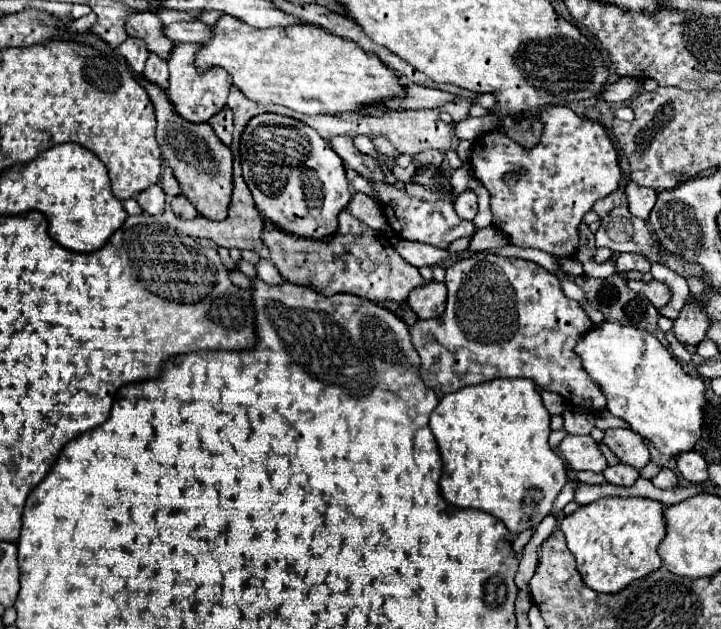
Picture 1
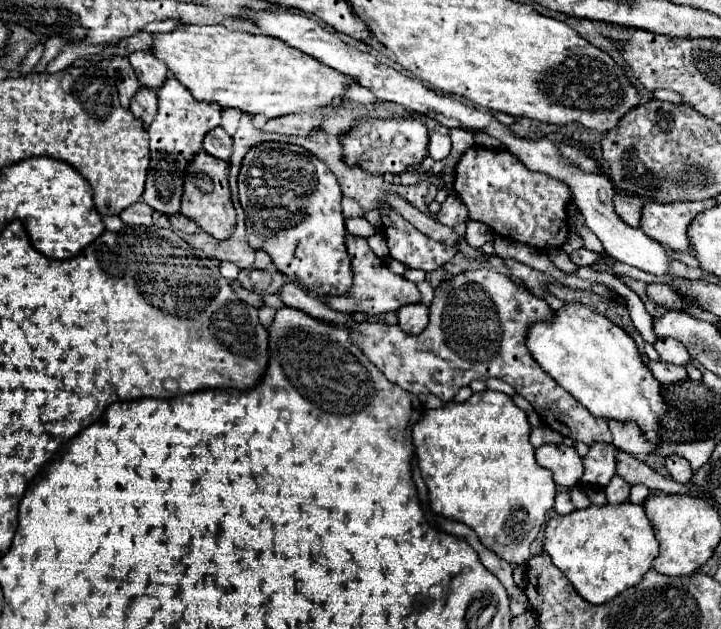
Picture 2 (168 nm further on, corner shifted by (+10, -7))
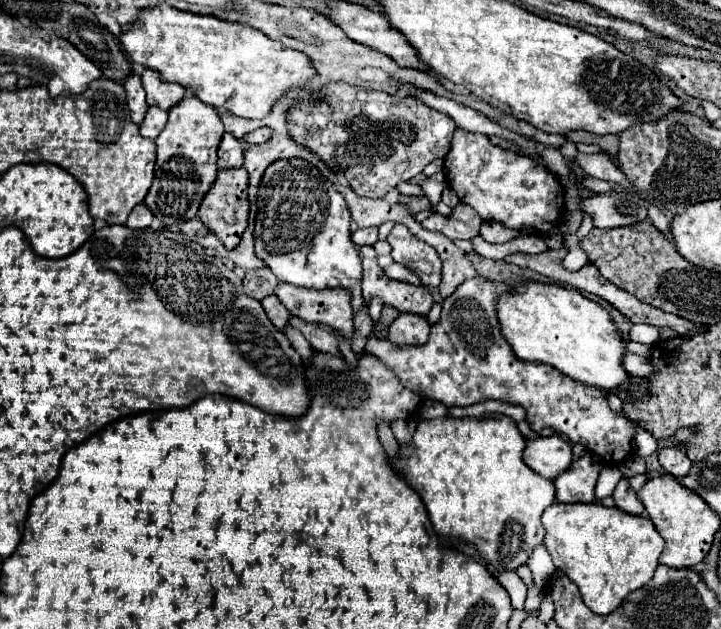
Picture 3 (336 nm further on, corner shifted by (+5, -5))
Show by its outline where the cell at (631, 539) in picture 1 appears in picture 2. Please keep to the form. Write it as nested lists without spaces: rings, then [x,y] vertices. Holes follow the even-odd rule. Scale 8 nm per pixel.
[[[623,502],[619,506],[605,504],[605,506],[595,506],[591,504],[589,508],[583,510],[573,510],[571,514],[551,514],[547,528],[545,528],[545,542],[543,550],[551,556],[553,564],[571,580],[575,590],[581,594],[591,604],[605,604],[613,600],[617,594],[623,590],[635,586],[641,582],[645,572],[651,568],[653,560],[657,558],[659,542],[655,540],[653,528],[645,516],[643,506]]]

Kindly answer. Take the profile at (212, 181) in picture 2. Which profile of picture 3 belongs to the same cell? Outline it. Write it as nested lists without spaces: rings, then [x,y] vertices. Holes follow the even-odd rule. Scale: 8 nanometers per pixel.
[[[244,168],[236,170],[220,170],[216,182],[212,184],[212,190],[204,196],[198,218],[208,226],[208,230],[222,240],[226,250],[232,250],[238,246],[246,226],[248,226],[248,212],[250,212],[250,202],[248,202],[248,172]]]

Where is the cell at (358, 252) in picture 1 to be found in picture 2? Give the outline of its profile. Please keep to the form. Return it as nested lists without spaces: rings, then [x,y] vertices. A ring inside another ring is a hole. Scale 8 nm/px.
[[[345,236],[347,252],[351,256],[351,270],[353,270],[353,284],[351,288],[341,296],[319,296],[331,310],[353,314],[353,312],[367,312],[367,314],[385,314],[395,312],[405,304],[421,302],[421,294],[413,282],[409,282],[405,276],[393,274],[379,256],[369,248],[365,238],[359,236]]]

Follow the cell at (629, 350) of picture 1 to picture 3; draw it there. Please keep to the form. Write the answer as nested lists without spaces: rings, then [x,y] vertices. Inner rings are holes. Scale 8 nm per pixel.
[[[516,276],[516,280],[510,282],[510,290],[498,298],[496,314],[498,314],[502,336],[508,340],[508,344],[512,346],[518,358],[550,364],[562,374],[594,388],[602,388],[602,390],[614,390],[614,388],[626,390],[628,388],[630,376],[622,368],[626,340],[614,330],[614,322],[610,320],[608,312],[600,304],[582,296],[580,292],[558,286],[558,284],[542,284],[542,282]]]

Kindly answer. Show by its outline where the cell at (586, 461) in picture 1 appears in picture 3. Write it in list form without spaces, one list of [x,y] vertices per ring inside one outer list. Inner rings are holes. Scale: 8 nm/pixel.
[[[554,434],[554,436],[548,436],[548,438],[526,440],[522,460],[536,474],[552,480],[562,470],[570,468],[574,456],[572,456],[570,444],[566,440],[562,440],[558,434]]]

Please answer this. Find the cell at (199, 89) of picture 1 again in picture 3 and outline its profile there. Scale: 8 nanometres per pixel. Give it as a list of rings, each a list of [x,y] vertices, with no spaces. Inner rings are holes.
[[[184,98],[178,106],[168,112],[168,124],[156,138],[158,158],[154,170],[154,184],[144,200],[152,214],[164,222],[164,226],[174,226],[196,218],[206,190],[210,190],[214,178],[218,176],[218,146],[224,136],[224,126],[218,112],[212,106],[202,104],[198,98]]]

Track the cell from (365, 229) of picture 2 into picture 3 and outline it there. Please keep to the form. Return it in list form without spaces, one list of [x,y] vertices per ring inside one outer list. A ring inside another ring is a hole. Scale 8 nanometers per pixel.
[[[364,228],[352,234],[352,242],[356,246],[374,246],[376,240],[378,240],[378,228]]]

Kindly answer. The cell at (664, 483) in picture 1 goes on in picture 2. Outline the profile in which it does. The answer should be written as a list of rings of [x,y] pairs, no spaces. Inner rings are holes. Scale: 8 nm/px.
[[[643,484],[631,486],[631,496],[629,496],[629,500],[631,500],[633,504],[643,504],[647,496],[649,496],[649,488],[645,488]]]

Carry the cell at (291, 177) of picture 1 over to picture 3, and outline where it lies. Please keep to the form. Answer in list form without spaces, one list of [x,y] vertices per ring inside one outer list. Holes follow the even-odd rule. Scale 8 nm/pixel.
[[[278,160],[266,168],[260,190],[258,190],[258,214],[256,214],[256,256],[276,274],[280,282],[294,286],[324,290],[324,288],[348,288],[352,290],[354,314],[362,308],[362,264],[356,244],[350,238],[350,214],[346,202],[334,186],[320,176],[320,172],[306,160]]]

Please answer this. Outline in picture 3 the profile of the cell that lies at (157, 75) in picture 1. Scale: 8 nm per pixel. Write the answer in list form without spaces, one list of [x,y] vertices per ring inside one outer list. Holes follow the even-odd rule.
[[[152,106],[152,108],[146,112],[146,118],[144,118],[142,126],[140,126],[140,134],[154,140],[154,138],[164,130],[166,122],[168,122],[168,114],[166,114],[164,110],[158,110],[156,106]]]

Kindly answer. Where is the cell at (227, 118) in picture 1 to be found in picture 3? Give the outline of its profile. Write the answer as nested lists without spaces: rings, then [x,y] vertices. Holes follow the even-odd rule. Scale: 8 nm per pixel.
[[[224,134],[222,144],[218,148],[218,170],[226,168],[242,168],[244,164],[244,150],[242,142],[232,134]]]

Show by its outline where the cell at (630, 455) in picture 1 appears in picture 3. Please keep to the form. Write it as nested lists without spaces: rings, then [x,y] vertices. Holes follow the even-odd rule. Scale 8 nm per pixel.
[[[586,454],[570,464],[570,468],[554,478],[558,502],[594,502],[594,488],[600,474],[600,460]]]

